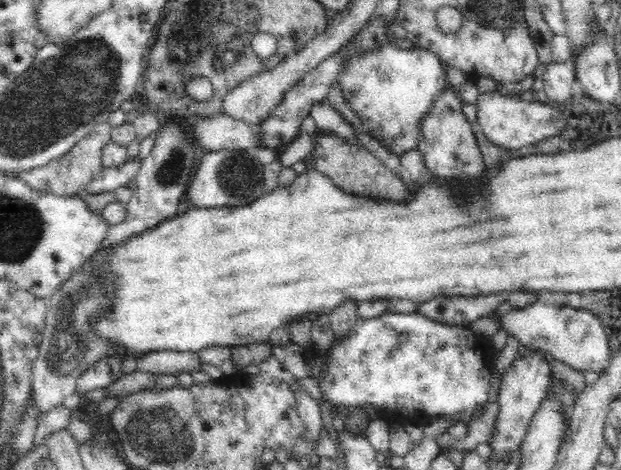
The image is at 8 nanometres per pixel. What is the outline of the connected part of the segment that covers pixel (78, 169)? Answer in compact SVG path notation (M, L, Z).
M104 121L93 127L63 158L55 162L48 163L34 170L25 171L18 175L32 189L46 193L55 193L56 195L73 196L78 193L78 189L82 189L92 177L102 169L101 155L103 147L110 142L111 125Z

